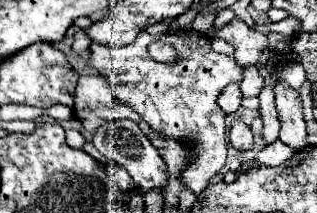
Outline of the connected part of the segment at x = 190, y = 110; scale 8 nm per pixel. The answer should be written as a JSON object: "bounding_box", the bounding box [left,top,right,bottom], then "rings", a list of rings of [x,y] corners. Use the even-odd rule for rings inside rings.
{"bounding_box":[87,30,243,196],"rings":[[[171,30],[161,36],[151,36],[141,32],[135,42],[127,46],[109,46],[91,42],[87,64],[107,78],[111,90],[117,100],[129,104],[141,118],[149,122],[149,126],[163,136],[183,138],[195,144],[193,152],[197,154],[195,162],[181,172],[179,180],[191,192],[201,196],[201,192],[209,186],[209,180],[223,168],[227,156],[225,144],[225,128],[223,128],[223,110],[217,104],[217,96],[231,82],[241,82],[243,68],[237,66],[233,56],[219,54],[211,48],[211,38],[207,34],[187,30]],[[153,38],[169,40],[179,52],[181,60],[173,66],[155,62],[147,46]]]}

